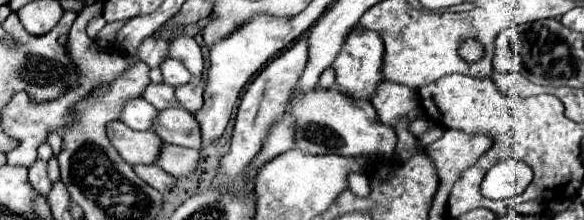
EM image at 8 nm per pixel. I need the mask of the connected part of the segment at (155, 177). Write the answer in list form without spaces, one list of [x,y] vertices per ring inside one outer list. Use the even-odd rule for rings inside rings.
[[[133,165],[133,171],[147,183],[151,185],[153,189],[157,189],[159,193],[167,193],[171,189],[171,185],[175,183],[175,179],[161,171],[157,165]]]

